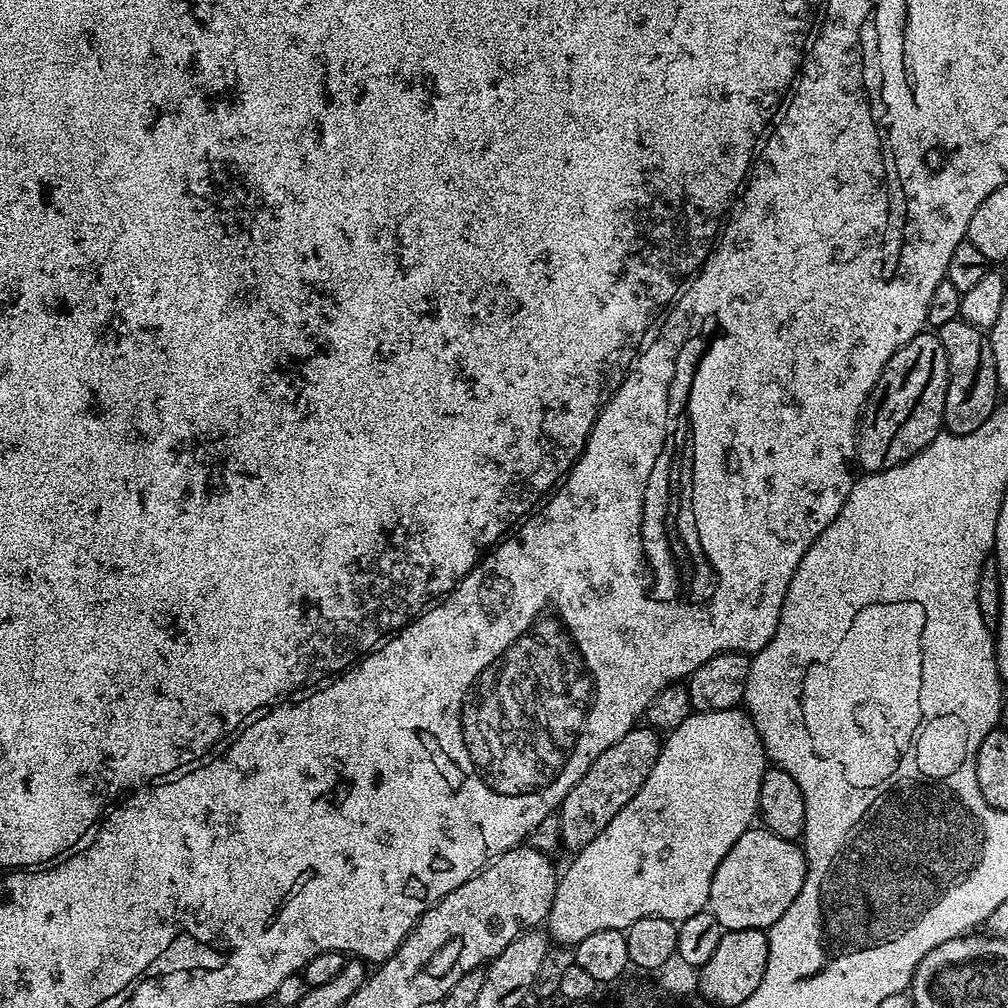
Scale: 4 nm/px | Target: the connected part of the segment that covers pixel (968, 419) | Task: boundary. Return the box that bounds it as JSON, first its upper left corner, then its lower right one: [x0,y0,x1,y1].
[938,318,998,436]

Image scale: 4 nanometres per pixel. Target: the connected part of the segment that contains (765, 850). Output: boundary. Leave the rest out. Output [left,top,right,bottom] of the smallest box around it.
[708,826,808,932]

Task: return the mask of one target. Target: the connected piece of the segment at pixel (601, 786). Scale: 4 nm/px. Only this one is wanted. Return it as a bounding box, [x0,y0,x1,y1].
[558,726,661,854]

